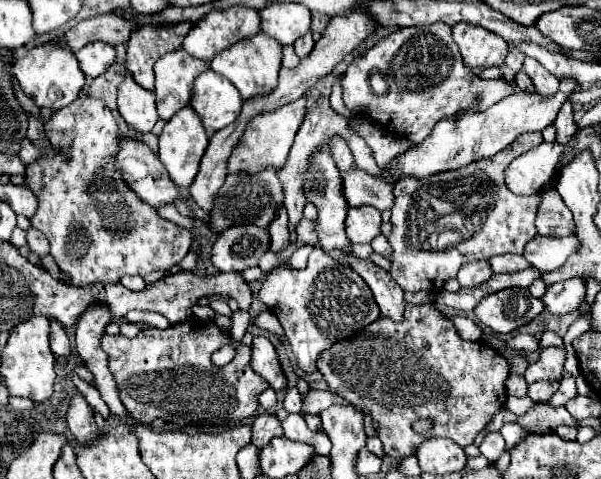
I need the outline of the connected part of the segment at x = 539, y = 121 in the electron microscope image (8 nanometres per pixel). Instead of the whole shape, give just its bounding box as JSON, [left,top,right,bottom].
[381,79,577,181]

